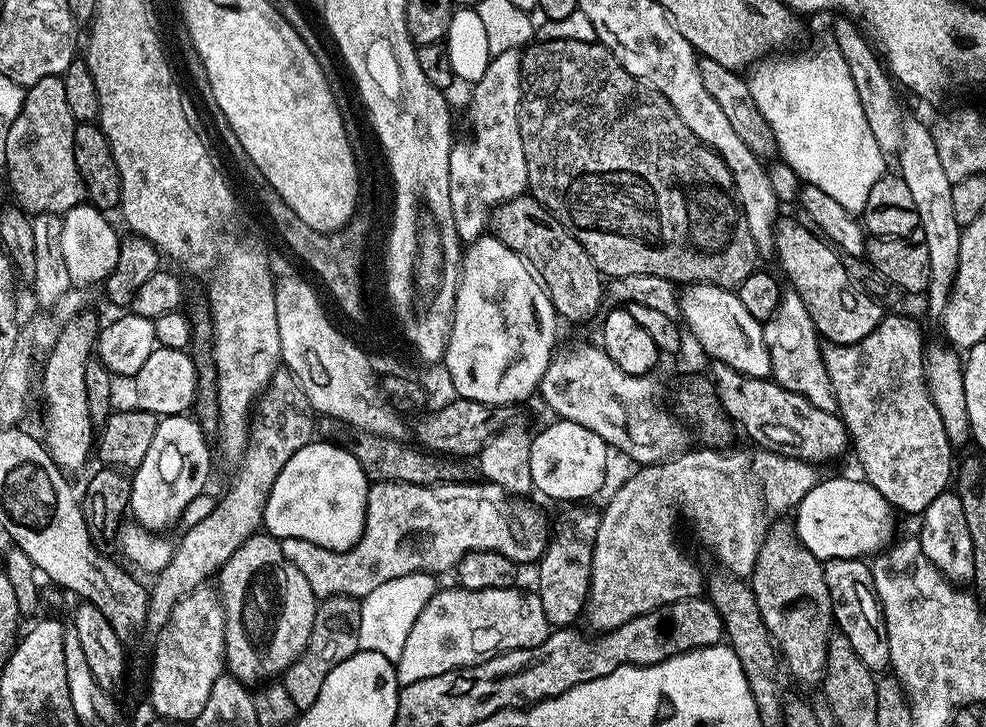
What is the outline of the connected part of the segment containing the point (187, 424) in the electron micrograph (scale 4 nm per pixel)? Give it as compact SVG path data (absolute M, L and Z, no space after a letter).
M188 414L165 416L157 423L146 458L142 458L130 476L132 489L128 495L128 508L131 519L141 527L157 534L163 533L166 530L163 528L176 524L186 506L205 491L212 454L200 428L203 428L201 421Z

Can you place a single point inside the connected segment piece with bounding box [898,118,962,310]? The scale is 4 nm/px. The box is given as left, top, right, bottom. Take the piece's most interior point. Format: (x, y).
(919, 167)

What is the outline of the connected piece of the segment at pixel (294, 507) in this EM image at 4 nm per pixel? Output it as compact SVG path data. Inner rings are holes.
M331 442L307 444L282 466L282 474L274 478L274 486L266 498L263 527L267 535L279 541L302 538L326 550L345 552L364 533L369 487L369 478L362 466L358 466L354 454Z

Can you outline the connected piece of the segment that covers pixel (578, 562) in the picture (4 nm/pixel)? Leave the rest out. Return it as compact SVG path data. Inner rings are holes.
M568 506L554 520L548 546L538 561L540 574L536 578L536 593L542 602L547 622L551 627L571 627L576 615L583 613L588 599L588 583L592 573L592 541L600 525L600 512L592 506Z

